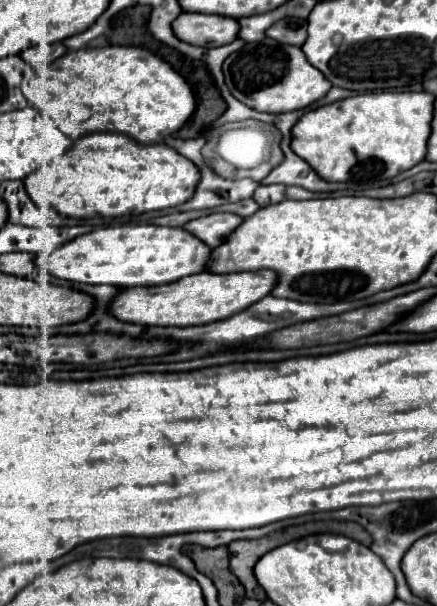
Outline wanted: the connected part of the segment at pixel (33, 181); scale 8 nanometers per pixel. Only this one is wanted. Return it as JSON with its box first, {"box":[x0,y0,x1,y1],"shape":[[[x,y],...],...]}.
{"box":[24,132,198,218],"shape":[[[110,132],[86,134],[78,138],[74,146],[54,166],[48,166],[46,170],[38,168],[24,178],[26,192],[34,200],[34,204],[48,206],[68,218],[94,218],[96,214],[106,218],[118,218],[124,214],[142,214],[150,210],[172,208],[184,204],[194,194],[194,184],[198,184],[198,168],[170,146],[142,146],[124,134]]]}

